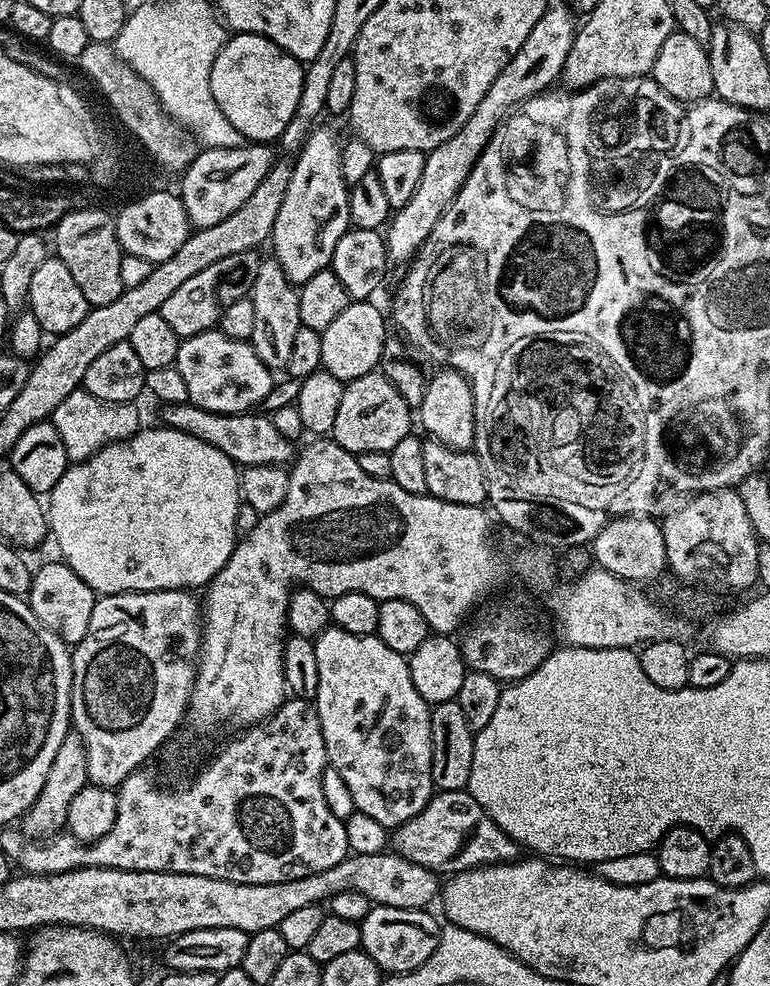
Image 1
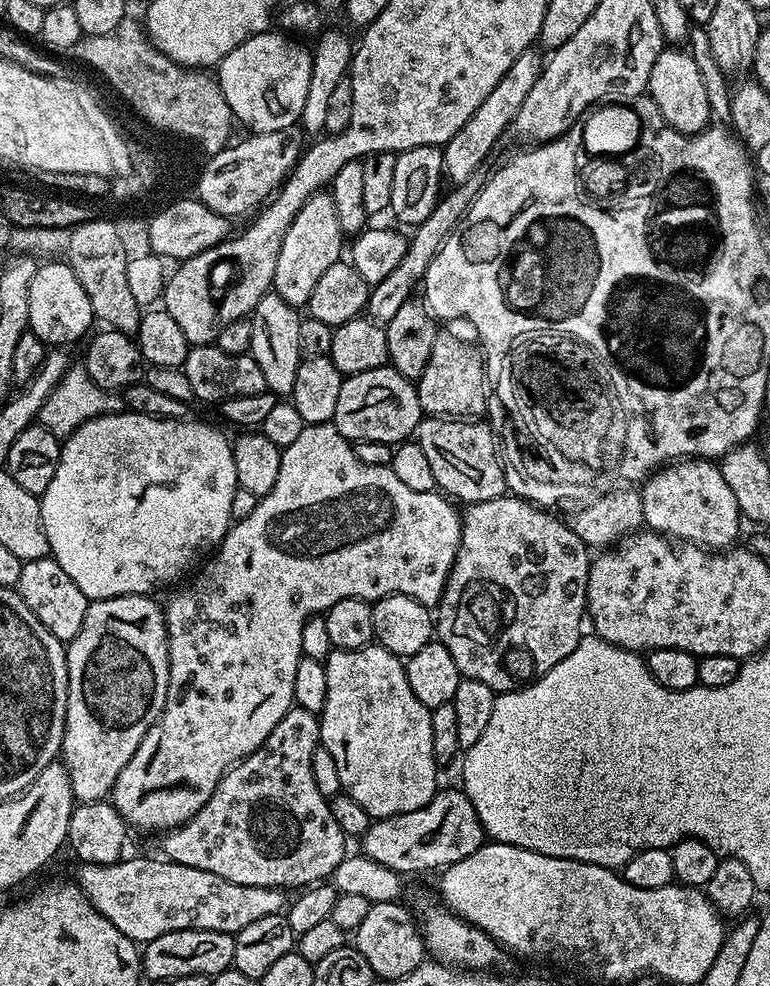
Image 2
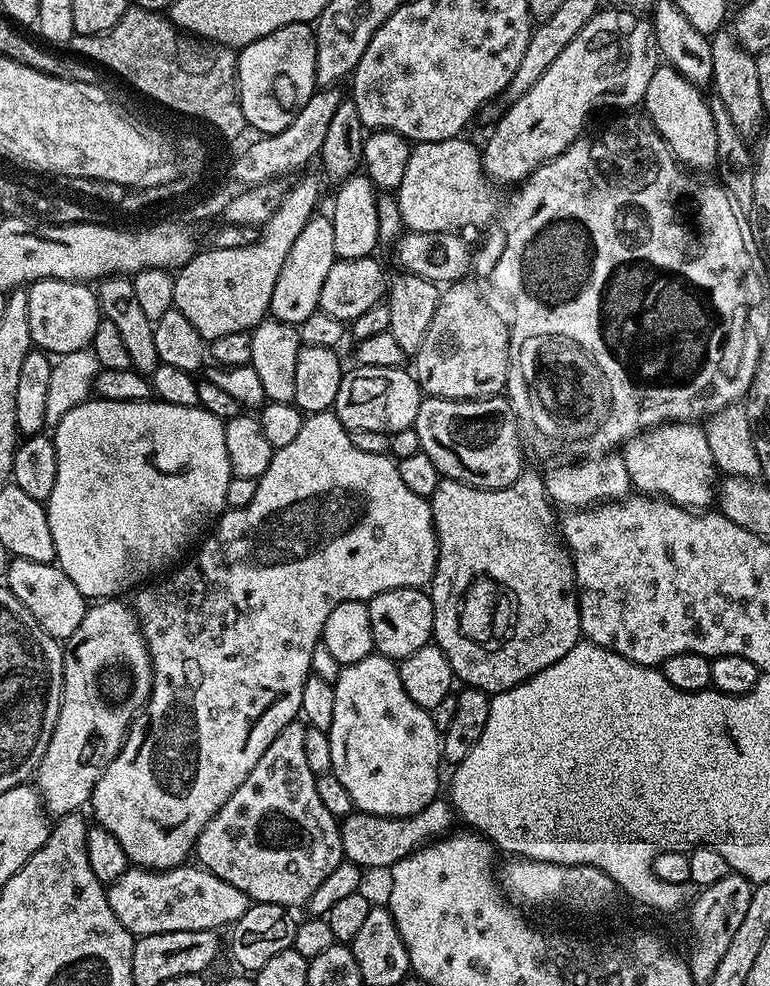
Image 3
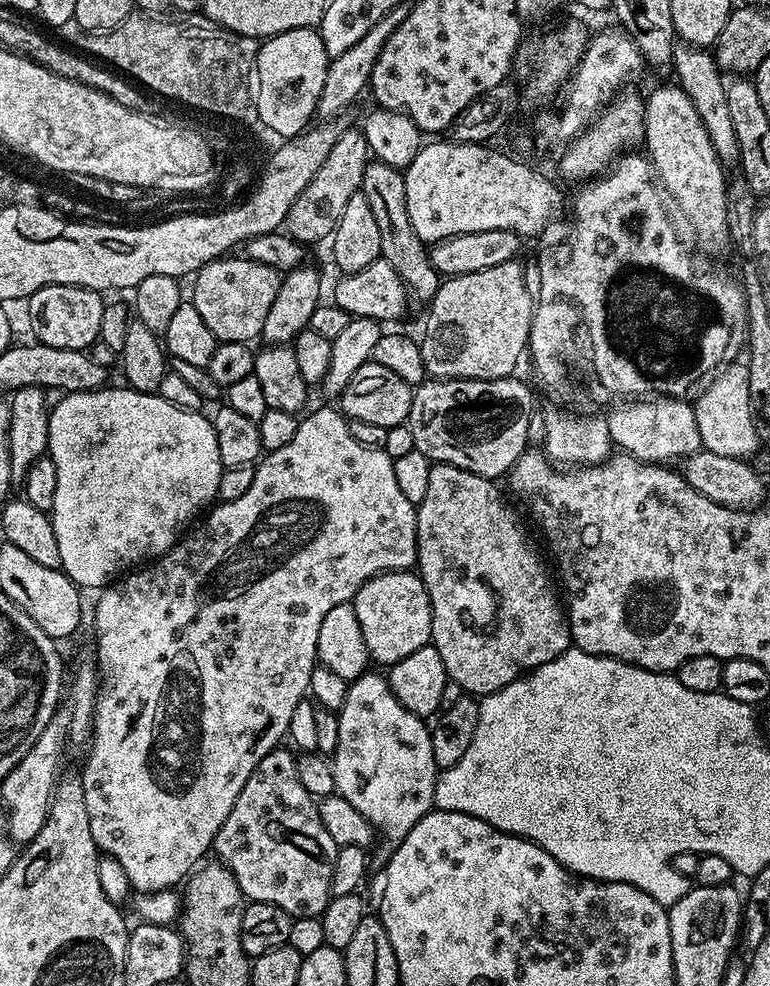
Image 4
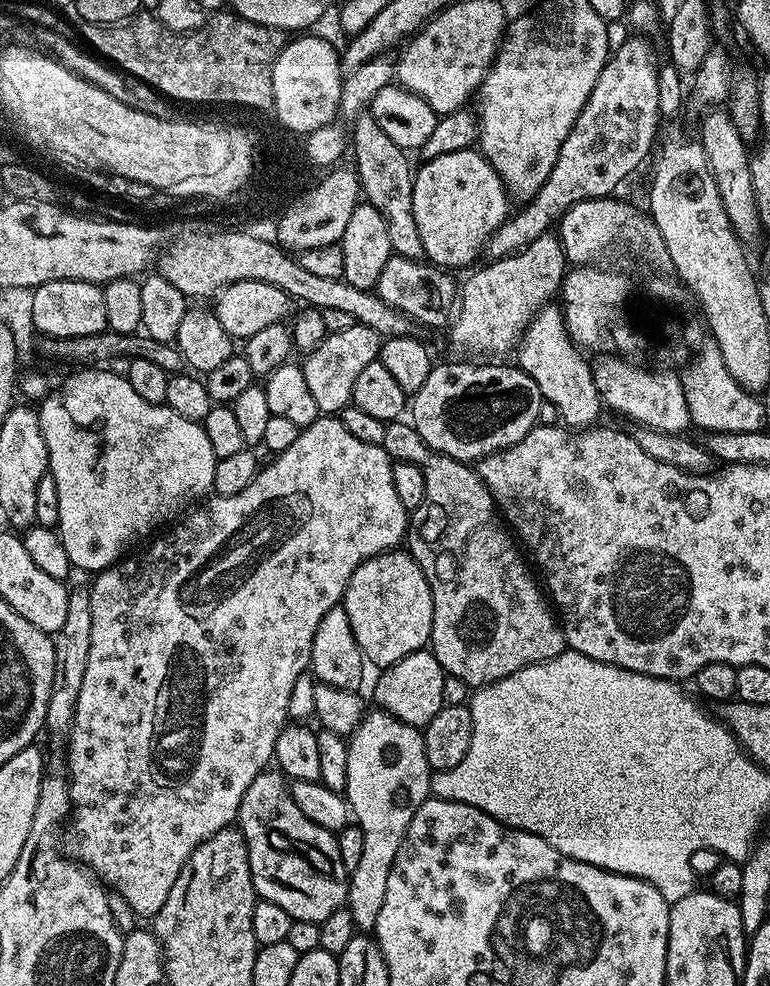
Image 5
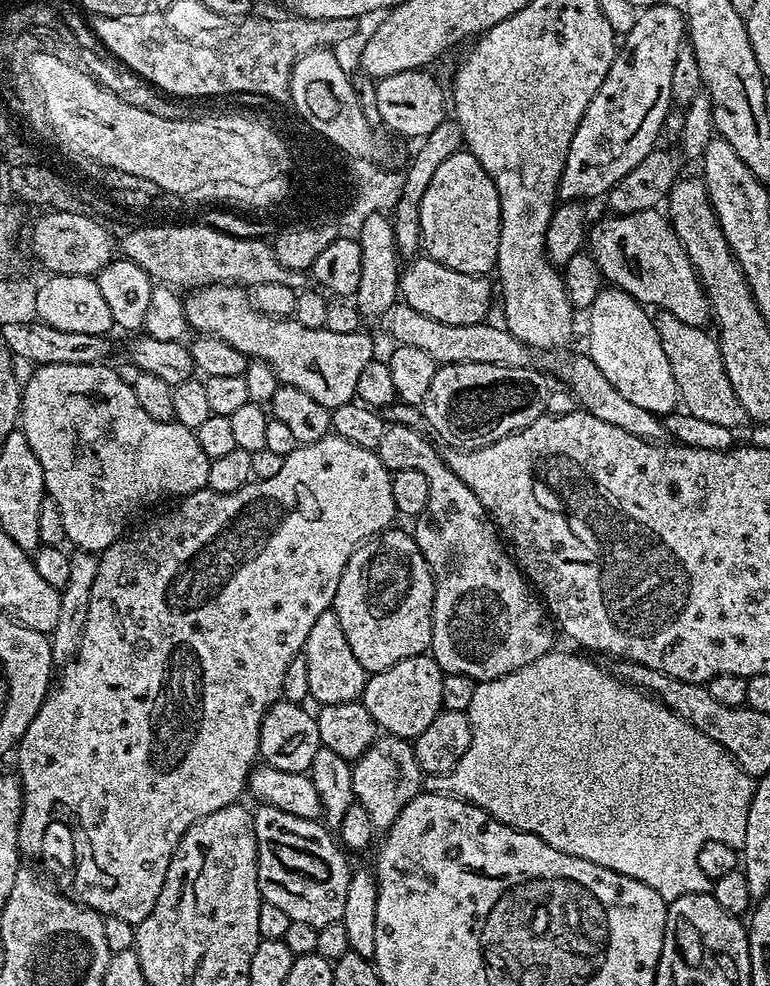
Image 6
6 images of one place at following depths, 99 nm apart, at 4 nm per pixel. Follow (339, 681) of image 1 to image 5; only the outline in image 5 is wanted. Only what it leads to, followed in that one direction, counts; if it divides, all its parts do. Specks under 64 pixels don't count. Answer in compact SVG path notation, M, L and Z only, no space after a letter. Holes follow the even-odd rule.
M383 710L365 711L362 722L347 737L346 797L351 815L362 830L362 858L350 870L346 907L354 914L361 933L373 931L382 902L386 902L386 881L400 853L406 830L432 791L432 767L426 762L423 731Z

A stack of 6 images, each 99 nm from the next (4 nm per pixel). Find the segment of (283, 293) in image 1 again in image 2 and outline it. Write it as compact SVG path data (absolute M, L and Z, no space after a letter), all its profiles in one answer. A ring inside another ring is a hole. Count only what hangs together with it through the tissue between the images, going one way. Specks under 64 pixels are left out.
M275 290L267 292L258 302L258 306L251 314L252 329L254 338L252 339L252 351L250 353L254 362L258 362L258 370L262 370L262 378L266 378L266 389L276 395L278 398L291 397L294 390L294 378L298 378L298 366L301 362L301 354L298 350L298 326L302 316L298 314L297 309L285 302Z

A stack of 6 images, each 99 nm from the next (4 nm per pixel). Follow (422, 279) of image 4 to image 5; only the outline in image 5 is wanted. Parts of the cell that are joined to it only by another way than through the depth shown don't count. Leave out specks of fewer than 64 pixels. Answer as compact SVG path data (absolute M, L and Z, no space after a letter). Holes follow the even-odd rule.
M371 111L361 112L356 117L350 128L350 148L354 153L356 151L356 164L354 171L360 178L360 191L363 199L386 218L386 231L390 233L390 246L393 253L398 256L405 256L411 260L419 260L424 256L422 250L422 238L418 234L418 225L414 222L414 202L412 201L412 178L414 175L414 164L408 161L409 153L403 148L394 146L382 131L382 126L372 117Z

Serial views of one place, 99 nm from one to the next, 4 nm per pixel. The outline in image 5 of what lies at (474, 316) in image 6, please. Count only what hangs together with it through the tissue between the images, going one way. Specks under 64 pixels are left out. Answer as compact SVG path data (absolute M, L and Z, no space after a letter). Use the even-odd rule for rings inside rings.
M394 254L390 262L386 262L386 270L382 278L378 278L374 291L382 302L394 306L394 310L406 314L417 325L429 324L432 328L443 329L458 304L457 281L452 281L448 276L451 275L445 269L437 268L431 262L411 260Z

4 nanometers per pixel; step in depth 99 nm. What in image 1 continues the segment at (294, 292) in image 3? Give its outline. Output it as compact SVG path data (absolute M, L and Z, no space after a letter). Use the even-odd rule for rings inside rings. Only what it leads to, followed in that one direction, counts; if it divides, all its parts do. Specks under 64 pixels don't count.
M313 127L307 139L295 157L290 174L290 186L286 186L286 198L282 198L282 206L278 209L278 218L274 218L270 248L273 248L274 259L282 266L286 278L294 285L305 284L314 278L314 274L325 271L332 263L334 246L338 246L338 238L346 234L350 227L350 206L348 194L350 185L345 182L340 165L341 141L336 141L336 132L332 128Z

